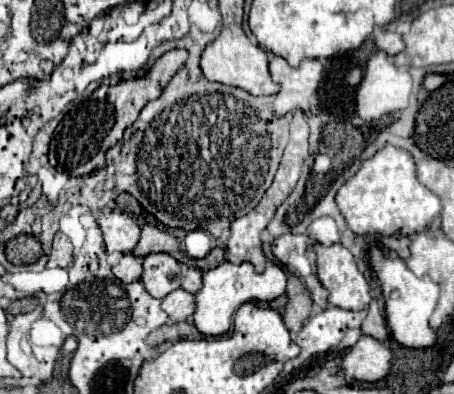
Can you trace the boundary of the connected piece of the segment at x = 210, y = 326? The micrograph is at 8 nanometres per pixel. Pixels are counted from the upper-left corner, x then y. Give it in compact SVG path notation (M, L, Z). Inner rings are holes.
M225 260L217 268L203 272L203 288L195 294L195 298L197 298L197 310L193 314L195 326L205 336L221 336L231 330L233 314L237 312L237 308L241 304L253 302L253 300L269 302L269 300L281 296L285 292L285 286L287 286L287 276L279 264L269 262L265 272L257 274L253 270L253 266L247 262L231 264Z

